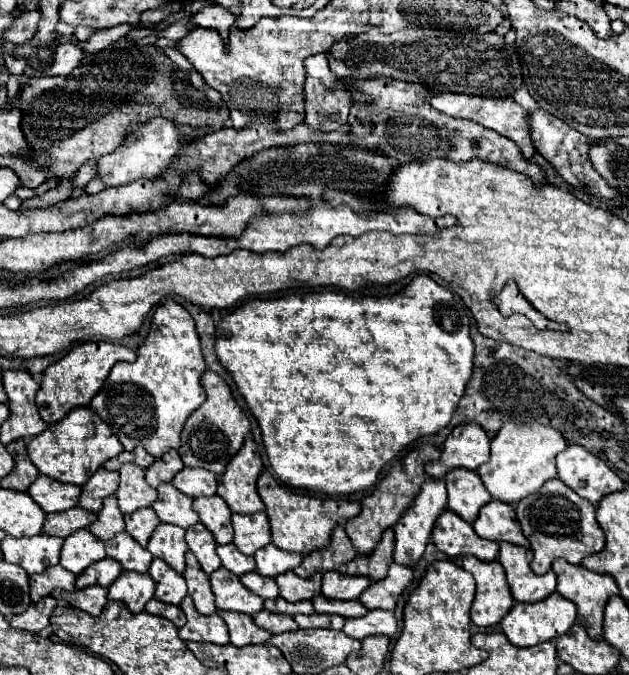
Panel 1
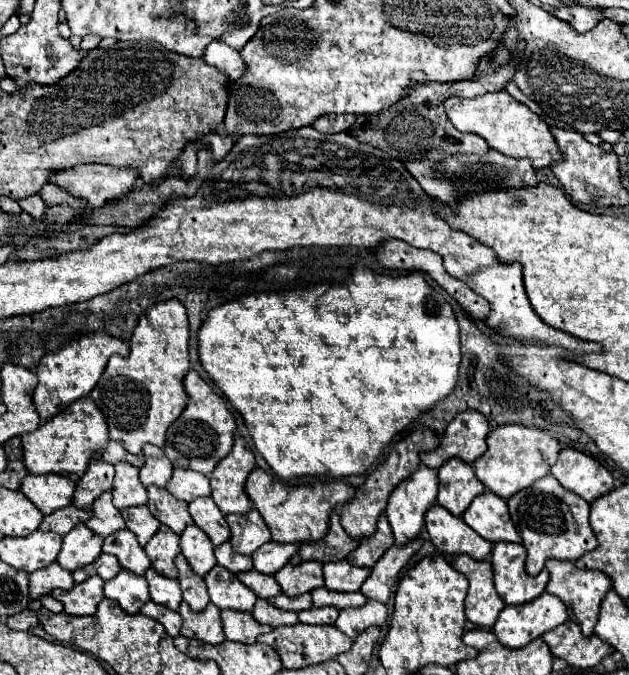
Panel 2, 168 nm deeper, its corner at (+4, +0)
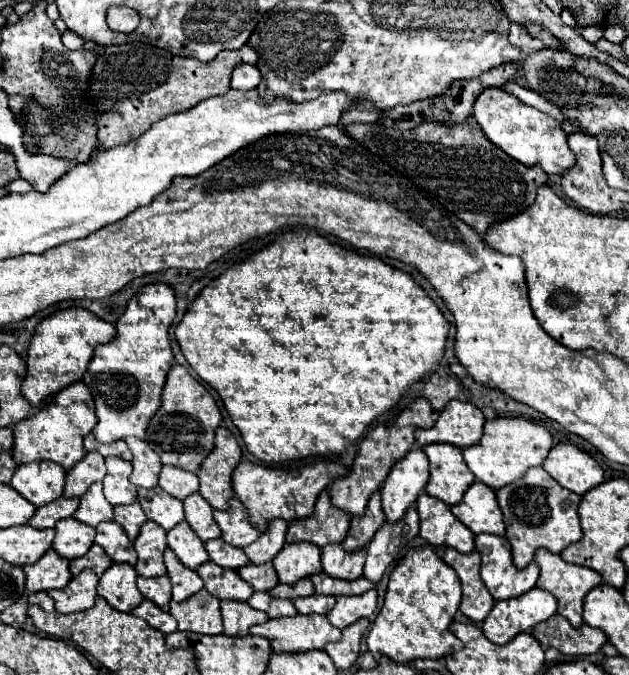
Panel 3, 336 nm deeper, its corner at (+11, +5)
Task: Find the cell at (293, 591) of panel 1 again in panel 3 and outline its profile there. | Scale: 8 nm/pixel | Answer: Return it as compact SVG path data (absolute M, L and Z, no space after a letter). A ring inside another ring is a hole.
M308 542L300 544L286 544L280 554L272 560L278 580L282 584L296 584L302 578L308 578L312 574L320 574L320 548L312 546Z

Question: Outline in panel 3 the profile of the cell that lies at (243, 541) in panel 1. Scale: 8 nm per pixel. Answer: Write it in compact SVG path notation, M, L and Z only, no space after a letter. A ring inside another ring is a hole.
M232 498L228 510L214 510L214 520L222 530L222 540L236 548L244 548L260 536L250 522L246 506L238 498Z

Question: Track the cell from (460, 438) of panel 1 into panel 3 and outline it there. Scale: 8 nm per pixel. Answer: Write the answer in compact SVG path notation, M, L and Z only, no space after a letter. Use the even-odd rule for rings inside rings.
M452 400L440 412L438 422L430 430L416 430L414 434L420 448L434 442L452 444L456 448L468 448L480 440L482 426L484 414L476 406Z

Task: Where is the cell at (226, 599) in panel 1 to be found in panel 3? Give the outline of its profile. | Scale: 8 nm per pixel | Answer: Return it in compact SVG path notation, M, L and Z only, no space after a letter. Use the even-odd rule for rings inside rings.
M210 560L202 564L196 572L204 580L204 588L218 600L246 602L254 592L252 586L248 586L248 582L244 582L236 570L222 568Z

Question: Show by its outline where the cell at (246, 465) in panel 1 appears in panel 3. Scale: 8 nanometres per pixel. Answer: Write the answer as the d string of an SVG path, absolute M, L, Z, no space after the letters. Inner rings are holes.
M218 428L216 446L198 470L200 494L212 508L224 510L224 506L228 506L228 500L234 496L230 478L240 458L242 448L238 446L234 434L228 428Z

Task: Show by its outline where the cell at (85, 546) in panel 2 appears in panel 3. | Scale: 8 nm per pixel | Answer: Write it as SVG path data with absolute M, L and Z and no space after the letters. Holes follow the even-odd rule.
M64 518L56 524L54 550L66 560L80 558L94 544L94 534L92 526L76 522L76 518Z

